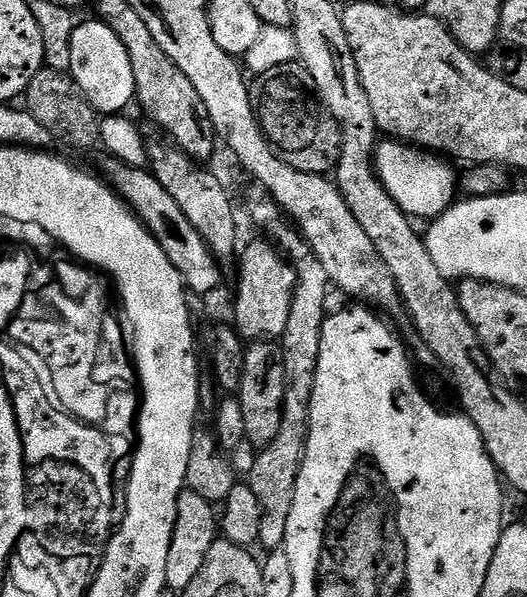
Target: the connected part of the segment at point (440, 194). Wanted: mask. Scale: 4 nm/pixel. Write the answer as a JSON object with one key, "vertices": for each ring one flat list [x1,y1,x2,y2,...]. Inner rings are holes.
{"vertices":[[383,141,376,146,373,156,376,174,394,201,412,218,431,220,447,211,456,198,458,176,444,158,401,141],[387,142,387,143,383,143]]}

